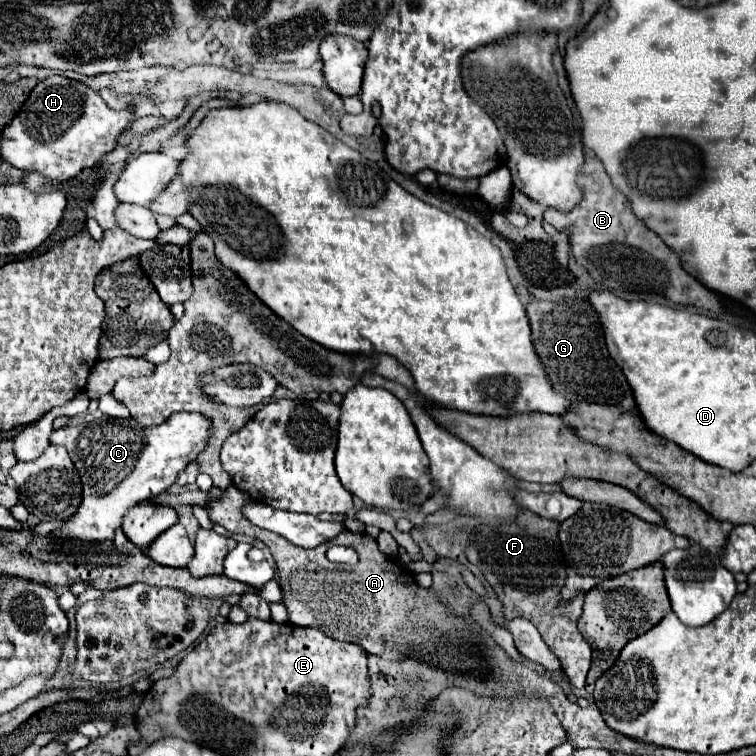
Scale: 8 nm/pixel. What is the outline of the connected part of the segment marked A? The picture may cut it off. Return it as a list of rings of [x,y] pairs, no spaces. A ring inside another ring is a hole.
[[[230,486],[226,488],[224,498],[210,500],[206,510],[210,520],[224,526],[228,532],[258,538],[270,548],[276,562],[288,620],[292,624],[318,628],[334,640],[354,642],[368,654],[380,656],[384,660],[414,658],[446,672],[472,672],[474,678],[488,676],[488,660],[478,650],[482,644],[472,638],[472,628],[462,618],[454,616],[432,590],[420,588],[414,580],[414,574],[406,566],[400,562],[396,564],[396,558],[382,554],[372,536],[366,532],[354,534],[344,530],[332,542],[320,544],[318,548],[294,548],[294,544],[282,540],[278,534],[250,524],[240,512],[246,502],[248,494]],[[336,544],[352,546],[360,556],[358,564],[350,566],[330,562],[326,558],[326,550]]]

